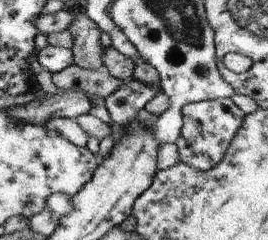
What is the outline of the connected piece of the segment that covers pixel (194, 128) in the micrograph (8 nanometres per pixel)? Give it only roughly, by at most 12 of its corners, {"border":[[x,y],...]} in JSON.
{"border":[[230,98],[181,108],[181,163],[216,166],[243,124]]}

